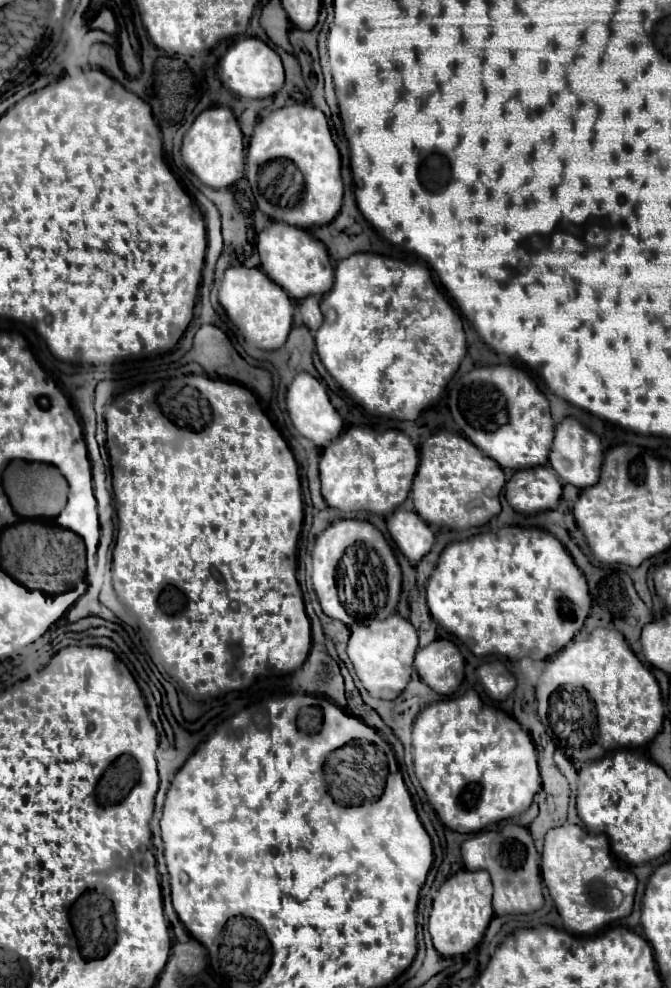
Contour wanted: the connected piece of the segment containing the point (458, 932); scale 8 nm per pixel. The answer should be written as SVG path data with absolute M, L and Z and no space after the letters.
M458 871L440 889L432 905L428 919L428 931L432 943L440 955L462 955L472 951L484 937L488 923L492 921L492 881L486 871Z

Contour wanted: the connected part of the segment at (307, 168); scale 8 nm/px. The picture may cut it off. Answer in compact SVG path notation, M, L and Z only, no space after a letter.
M298 103L272 111L252 133L246 177L260 211L270 219L302 229L330 223L341 209L344 185L340 177L340 153L332 141L324 113L312 105Z

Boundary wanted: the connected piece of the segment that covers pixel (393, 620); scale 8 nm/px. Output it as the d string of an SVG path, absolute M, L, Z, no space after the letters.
M390 615L384 621L370 621L352 627L348 657L354 665L364 689L378 699L396 699L412 677L412 661L418 649L418 633L412 623L400 615Z

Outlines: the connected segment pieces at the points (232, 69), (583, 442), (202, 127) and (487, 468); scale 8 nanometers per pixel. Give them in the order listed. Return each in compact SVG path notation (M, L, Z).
M244 37L236 41L228 53L220 61L220 73L218 73L222 85L230 91L234 91L240 97L248 99L264 99L274 95L284 85L284 67L276 51L272 51L264 41L256 37Z
M566 417L558 427L550 451L550 467L558 473L562 483L570 483L574 487L590 487L598 483L600 477L600 465L602 465L602 445L600 437L592 433L590 429L582 427L574 417Z
M210 107L202 111L186 131L182 141L182 159L204 185L212 189L234 185L244 173L244 135L234 113L228 107Z
M439 430L422 443L419 454L412 501L424 521L430 525L446 525L450 529L470 529L486 525L490 517L500 513L500 491L506 483L504 471L464 435Z

